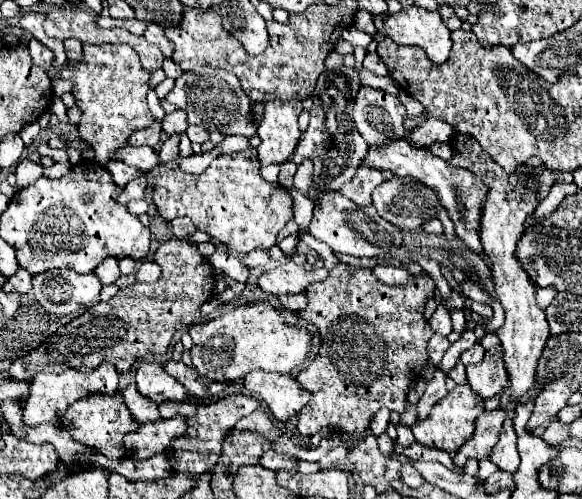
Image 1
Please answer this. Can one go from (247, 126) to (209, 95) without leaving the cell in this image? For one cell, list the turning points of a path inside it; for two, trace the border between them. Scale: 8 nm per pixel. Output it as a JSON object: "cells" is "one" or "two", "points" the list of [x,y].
{"cells":"one","points":[[231,109]]}

